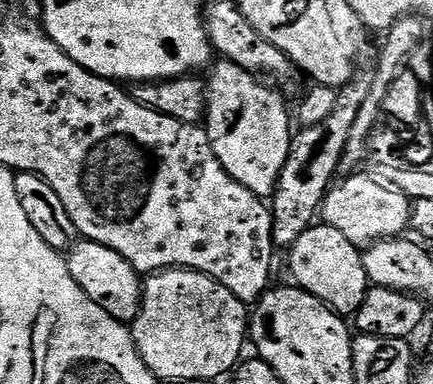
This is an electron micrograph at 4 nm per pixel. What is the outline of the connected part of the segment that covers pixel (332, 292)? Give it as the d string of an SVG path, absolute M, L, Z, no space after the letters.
M312 225L297 238L289 249L289 255L289 275L298 286L317 296L340 316L354 316L361 301L365 301L369 280L360 248L353 246L345 233L337 233L337 229L326 225Z

